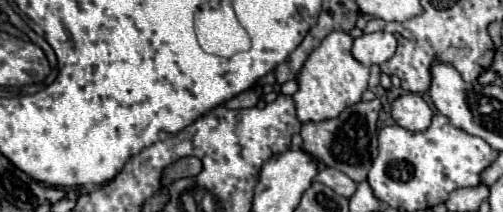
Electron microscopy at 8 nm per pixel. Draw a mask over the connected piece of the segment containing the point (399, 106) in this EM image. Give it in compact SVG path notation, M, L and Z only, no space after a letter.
M404 93L390 103L390 115L408 131L424 131L430 125L432 109L418 93Z

